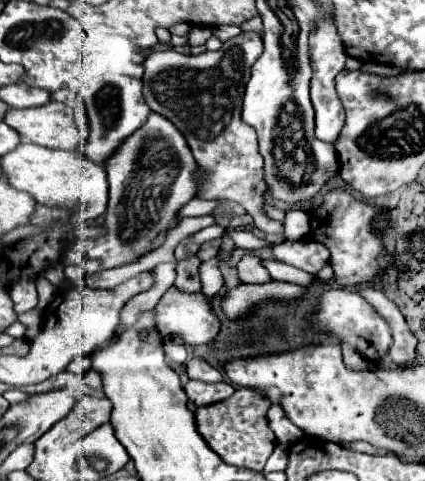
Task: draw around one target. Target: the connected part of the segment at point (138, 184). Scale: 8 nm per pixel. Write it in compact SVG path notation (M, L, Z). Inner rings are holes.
M150 113L148 121L140 127L140 131L136 131L136 135L130 135L122 143L122 147L116 151L116 155L112 155L106 163L106 173L108 173L108 183L110 183L110 203L106 209L104 227L108 229L108 233L100 239L88 239L88 237L78 239L66 255L66 263L78 263L88 273L92 273L92 271L102 271L102 269L130 263L138 259L140 255L144 255L152 239L160 231L166 231L172 227L172 223L176 221L174 219L176 211L184 203L196 197L196 183L192 179L194 169L196 169L196 163L182 133L166 117L158 113Z

